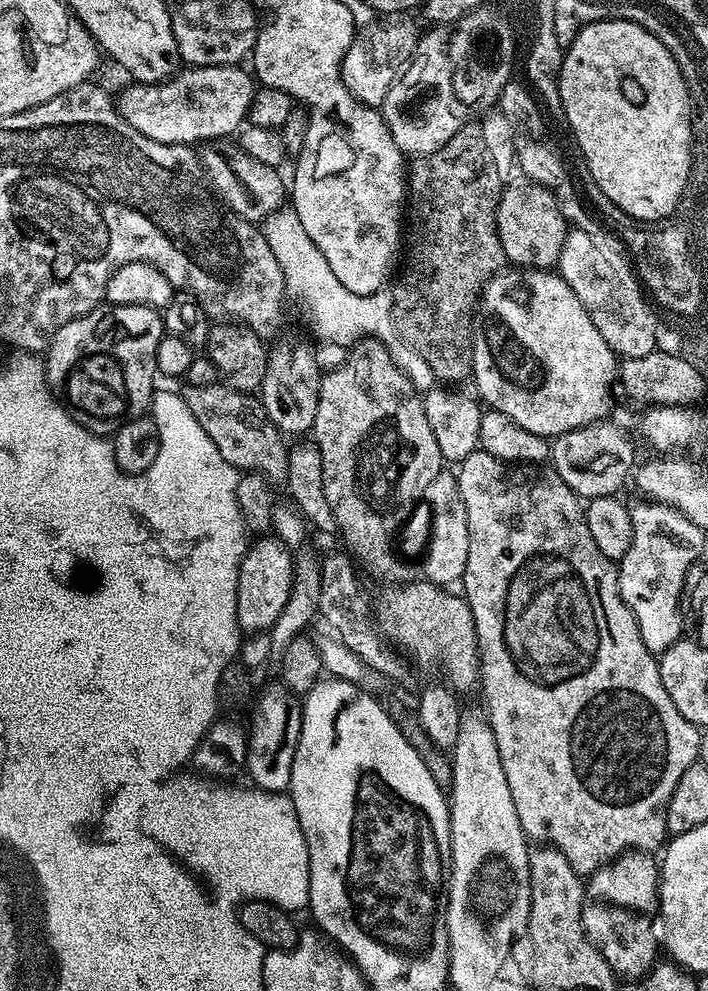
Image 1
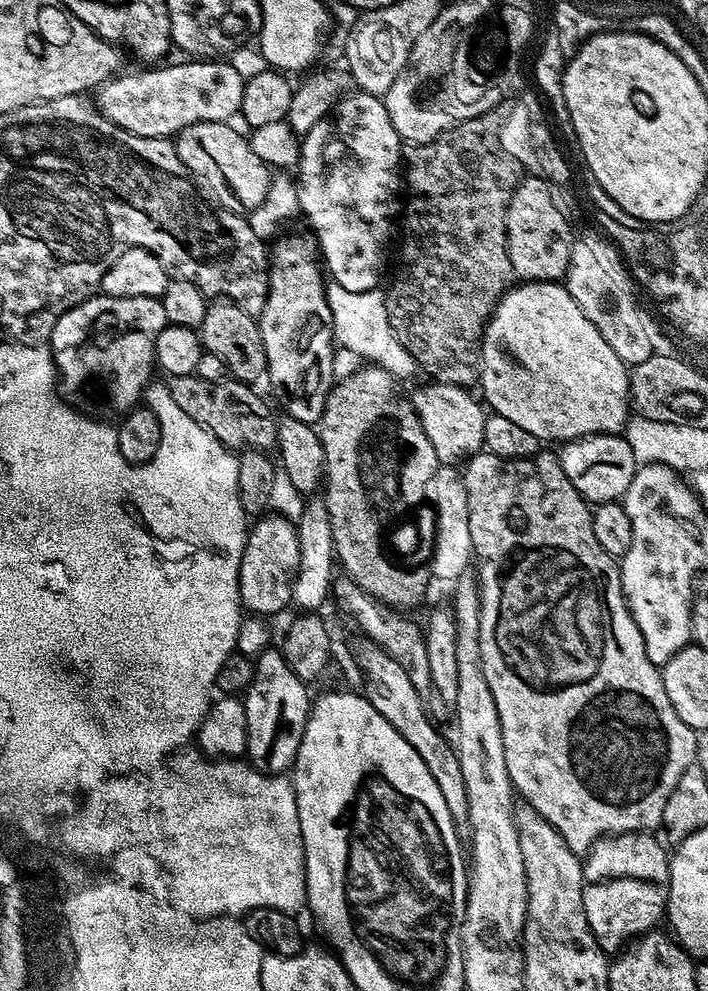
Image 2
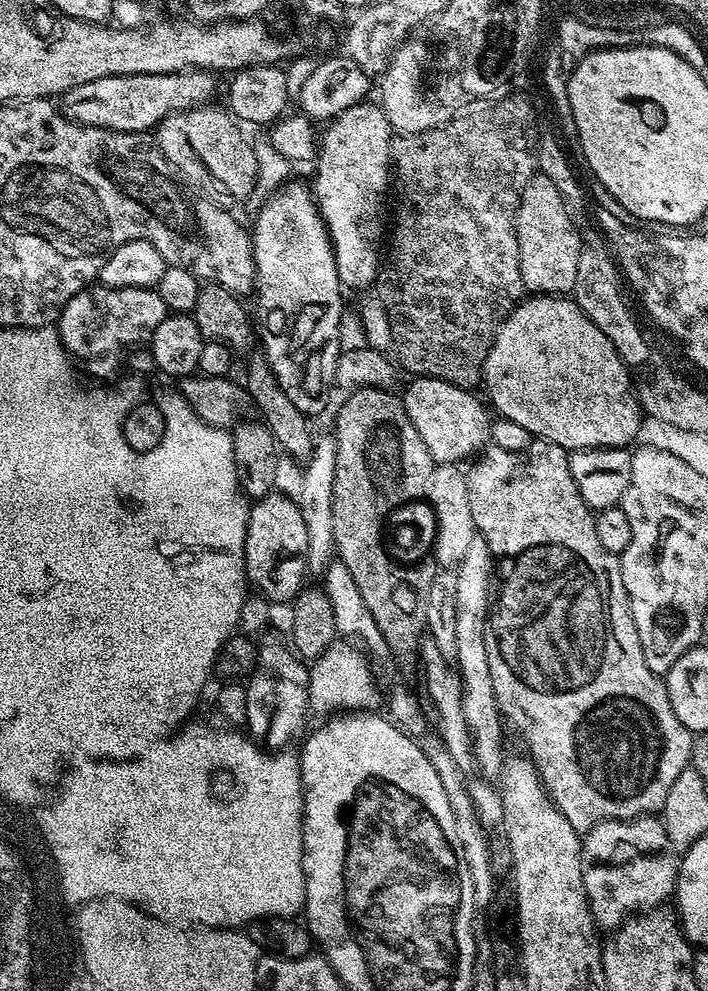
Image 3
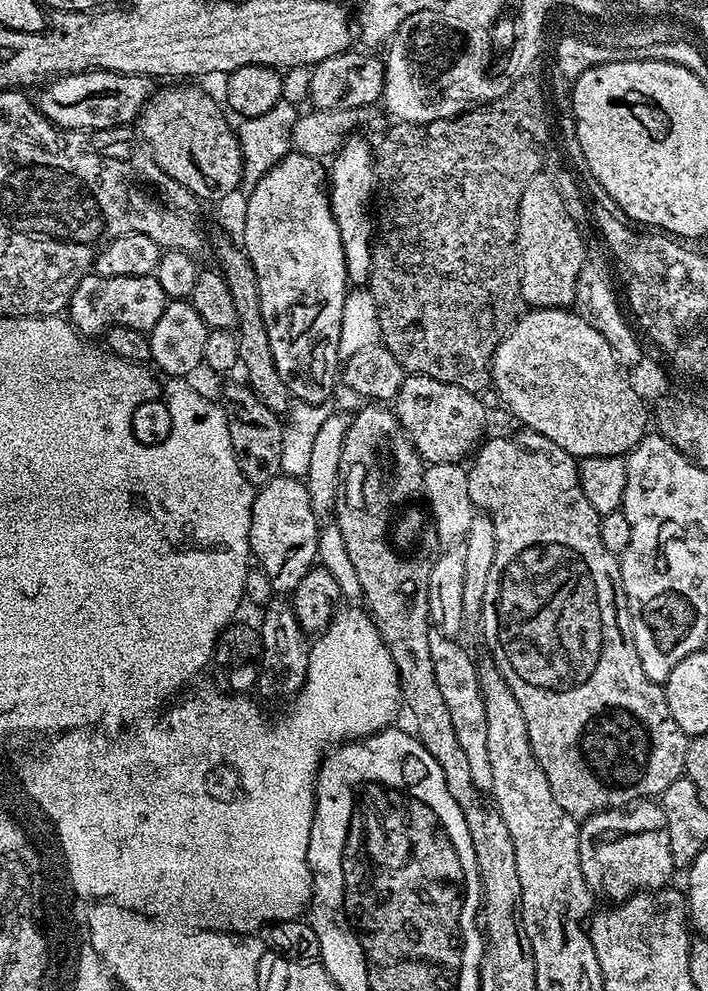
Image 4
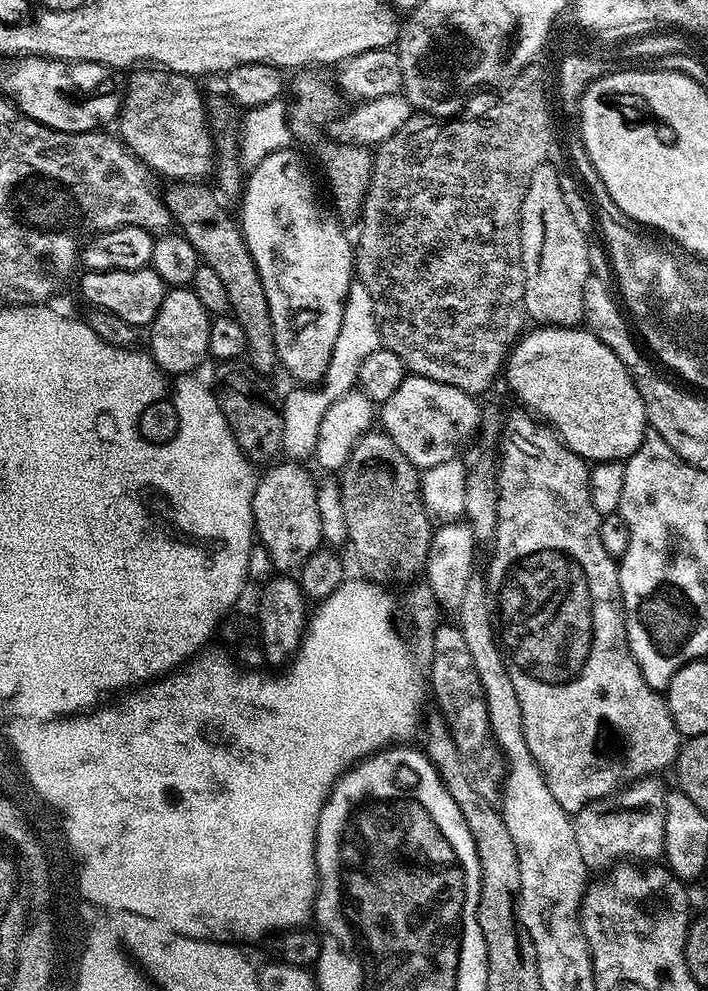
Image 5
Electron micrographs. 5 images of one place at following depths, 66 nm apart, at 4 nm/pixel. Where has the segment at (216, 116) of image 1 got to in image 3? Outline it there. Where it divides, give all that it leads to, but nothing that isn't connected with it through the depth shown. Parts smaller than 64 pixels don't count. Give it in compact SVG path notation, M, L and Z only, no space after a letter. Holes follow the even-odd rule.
M189 70L170 74L130 74L129 76L107 76L94 78L82 86L74 86L59 97L58 104L64 117L75 124L85 124L95 128L109 128L115 132L143 132L155 129L167 116L176 112L188 112L191 108L203 108L216 92L217 77L207 70Z

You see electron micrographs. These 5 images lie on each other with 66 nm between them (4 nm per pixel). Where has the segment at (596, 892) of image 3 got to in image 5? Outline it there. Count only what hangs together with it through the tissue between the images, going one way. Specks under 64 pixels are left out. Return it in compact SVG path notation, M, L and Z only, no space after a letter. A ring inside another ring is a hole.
M620 791L587 804L575 813L572 825L574 838L578 838L578 851L589 873L607 873L621 862L656 862L663 857L666 826L660 826L660 816L626 812L626 798Z

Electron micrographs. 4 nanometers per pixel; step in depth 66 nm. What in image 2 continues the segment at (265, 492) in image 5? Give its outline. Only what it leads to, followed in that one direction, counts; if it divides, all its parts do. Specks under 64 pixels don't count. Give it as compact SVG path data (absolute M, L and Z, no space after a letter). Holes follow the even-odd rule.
M272 515L259 517L249 527L240 567L240 603L249 613L265 618L293 603L292 585L299 570L297 525L284 516Z

